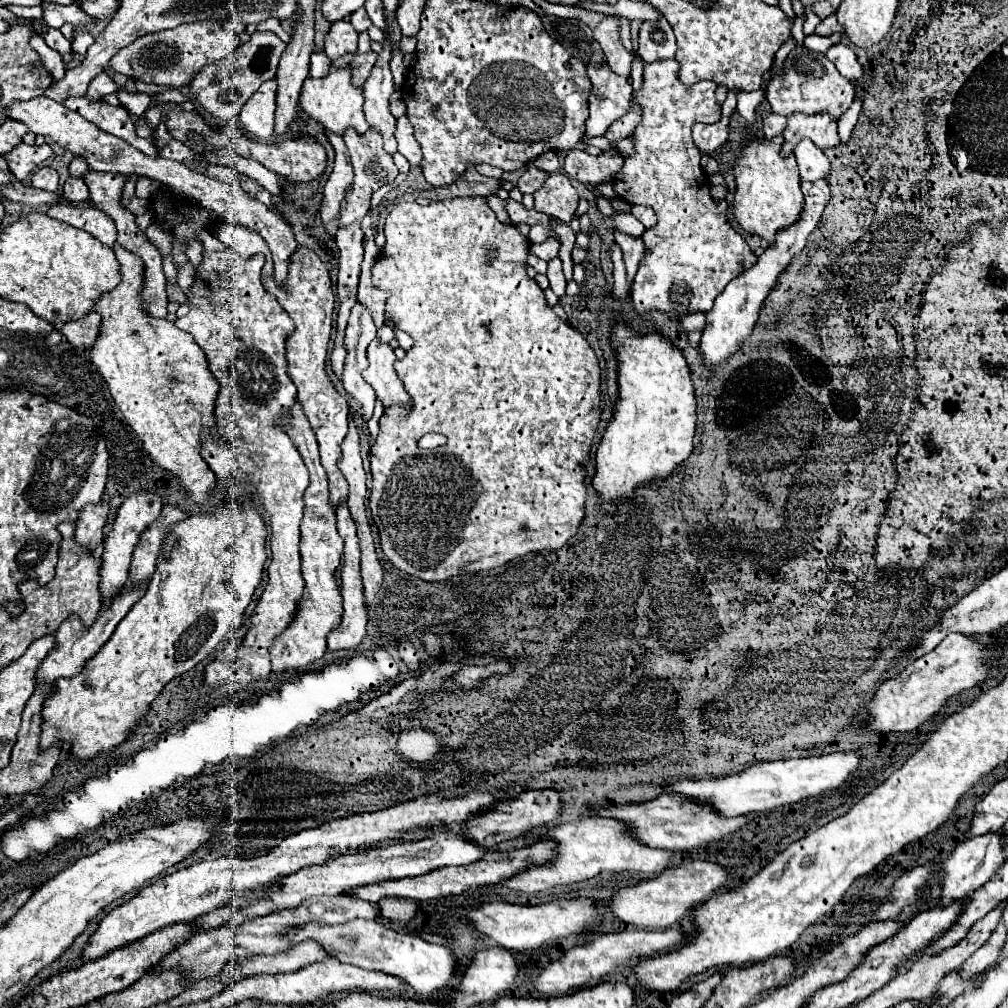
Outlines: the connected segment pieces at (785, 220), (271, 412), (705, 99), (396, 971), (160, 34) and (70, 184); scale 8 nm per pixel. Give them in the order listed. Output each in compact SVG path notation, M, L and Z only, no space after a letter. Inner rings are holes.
M749 135L747 143L741 147L739 157L733 165L735 173L735 201L733 215L739 225L763 237L769 245L775 243L775 233L797 221L803 209L803 195L799 189L799 169L793 153L789 157L781 155L783 135L773 139Z
M229 247L225 251L215 251L215 253L203 251L203 261L195 267L193 285L187 297L191 309L185 317L175 321L175 325L191 333L197 345L203 349L209 363L209 371L219 383L219 393L215 401L215 433L219 433L219 439L203 441L201 457L213 469L216 480L221 485L227 485L229 489L235 489L237 493L255 497L255 501L263 507L269 519L269 527L271 527L273 559L269 565L269 581L255 607L255 613L251 615L251 627L243 643L237 647L237 655L231 661L231 669L217 669L217 661L207 665L205 681L209 685L233 683L233 681L239 685L249 685L255 679L267 677L271 673L269 645L293 621L297 603L305 587L305 581L301 577L301 557L299 557L299 525L303 519L303 507L305 507L303 491L309 485L309 473L293 441L287 437L287 433L283 433L277 427L277 421L289 417L289 407L293 405L295 395L297 395L297 389L287 375L287 359L285 359L285 339L295 329L295 325L291 317L281 309L277 299L263 289L261 277L259 277L263 265L265 265L263 253L257 253L245 259Z
M665 59L647 63L643 69L643 85L633 93L631 107L639 107L641 123L629 135L635 143L635 153L623 159L623 167L613 177L613 189L619 199L631 205L649 205L657 215L657 223L643 233L647 253L639 265L639 271L631 285L631 297L639 315L647 315L651 309L667 311L671 319L683 319L687 313L709 311L713 301L729 281L755 265L757 257L745 243L745 239L727 223L727 201L713 201L709 195L709 179L701 169L701 151L691 139L695 123L717 123L721 119L721 105L715 99L717 83L699 81L695 85L683 85L677 79L677 61Z
M353 919L353 921L347 921L345 925L317 925L317 923L297 925L297 927L289 927L285 931L285 937L291 943L313 939L319 945L323 945L325 953L329 953L331 957L343 963L353 963L363 969L401 977L419 997L431 995L433 991L445 987L453 977L457 977L457 971L455 971L457 961L447 947L427 943L425 939L411 933L397 933L393 929L385 929L385 925L377 921Z
M197 21L193 25L179 25L177 29L171 31L157 31L157 33L147 33L133 41L131 45L123 47L113 61L109 63L113 71L123 73L127 77L135 77L145 83L153 85L167 85L167 87L183 87L187 85L195 73L201 71L201 67L211 65L227 57L239 47L239 37L225 31L221 23L217 21Z
M69 177L63 185L63 197L71 203L81 203L89 199L89 189L81 177Z

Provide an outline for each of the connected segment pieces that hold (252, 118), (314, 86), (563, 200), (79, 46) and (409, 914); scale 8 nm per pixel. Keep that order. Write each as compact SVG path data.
M269 79L243 105L241 111L243 129L257 139L267 139L273 133L275 109L277 109L275 95L277 95L277 81Z
M331 67L329 75L321 79L309 77L301 89L299 103L309 117L313 117L319 125L339 135L343 135L349 127L357 129L359 133L365 133L369 129L365 115L363 115L363 89L351 83L351 67L345 67L345 69Z
M551 175L543 187L533 195L533 209L551 217L561 219L569 225L573 219L573 213L577 209L579 197L577 191L569 185L567 175Z
M75 29L73 39L71 39L71 47L73 47L75 53L85 55L87 49L93 45L93 41L95 41L95 37L87 29Z
M387 897L379 901L379 917L385 917L389 921L397 923L407 923L413 919L417 911L417 903L409 899L397 899L397 897Z

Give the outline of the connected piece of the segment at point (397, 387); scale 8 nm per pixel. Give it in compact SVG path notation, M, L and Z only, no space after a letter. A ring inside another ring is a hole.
M373 339L369 343L367 353L369 353L369 367L365 369L363 379L375 389L377 399L381 399L385 407L393 403L401 403L403 407L409 407L411 399L393 369L397 357L389 347L389 343L381 343L379 339Z

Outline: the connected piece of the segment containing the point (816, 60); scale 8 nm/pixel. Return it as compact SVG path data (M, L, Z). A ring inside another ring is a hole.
M797 47L787 55L781 71L769 81L767 93L767 101L773 113L785 117L793 115L795 111L803 111L807 115L829 113L831 117L841 117L855 97L855 85L849 79L841 77L835 65L825 57L825 53L811 51L807 47Z

